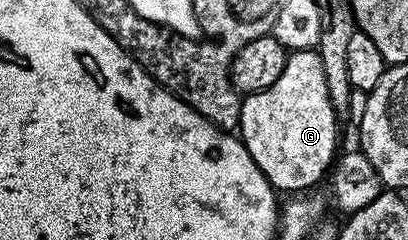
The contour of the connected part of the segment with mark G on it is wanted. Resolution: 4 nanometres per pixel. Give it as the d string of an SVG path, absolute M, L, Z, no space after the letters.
M318 49L292 50L285 60L285 68L281 76L277 76L274 84L269 84L256 94L248 94L239 103L238 137L245 144L249 156L261 168L261 172L274 186L276 191L295 190L291 192L307 192L310 186L315 186L332 169L337 158L335 145L339 142L335 109L329 100L329 87L325 84L325 67L321 65Z

